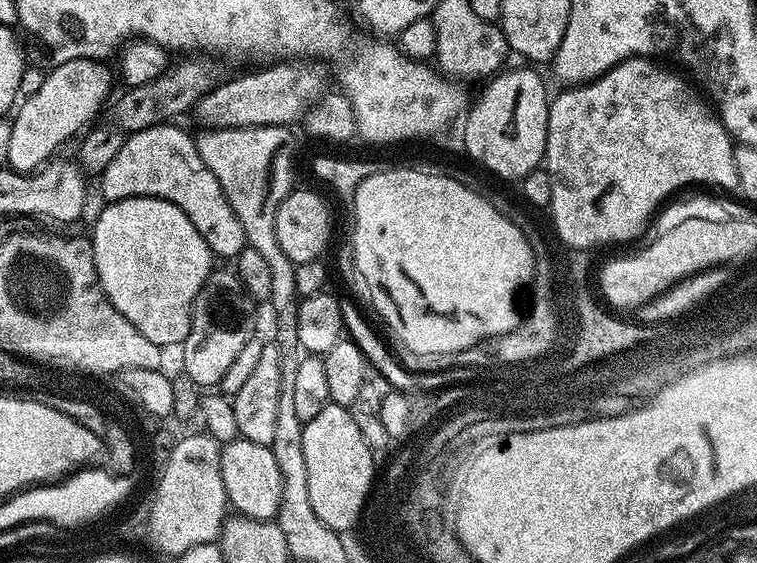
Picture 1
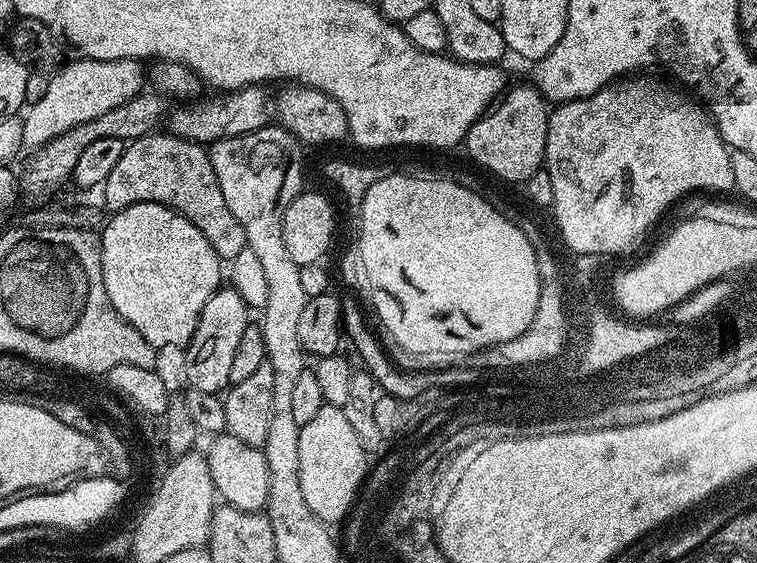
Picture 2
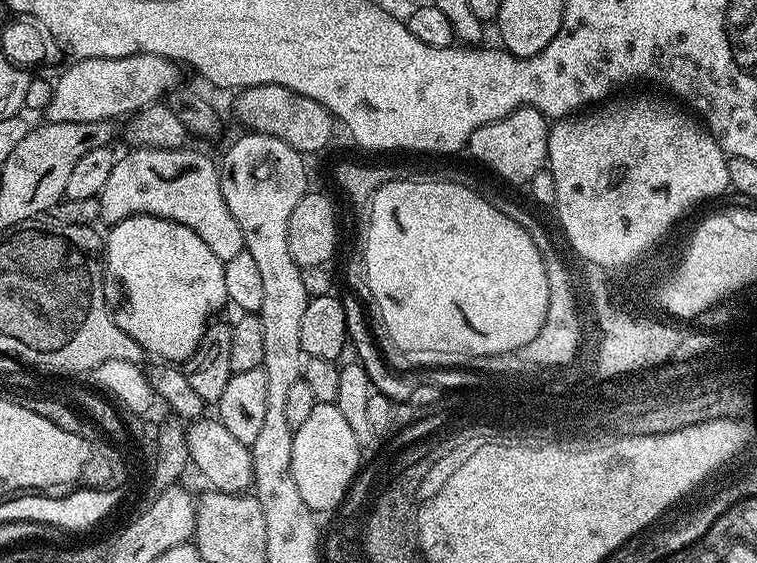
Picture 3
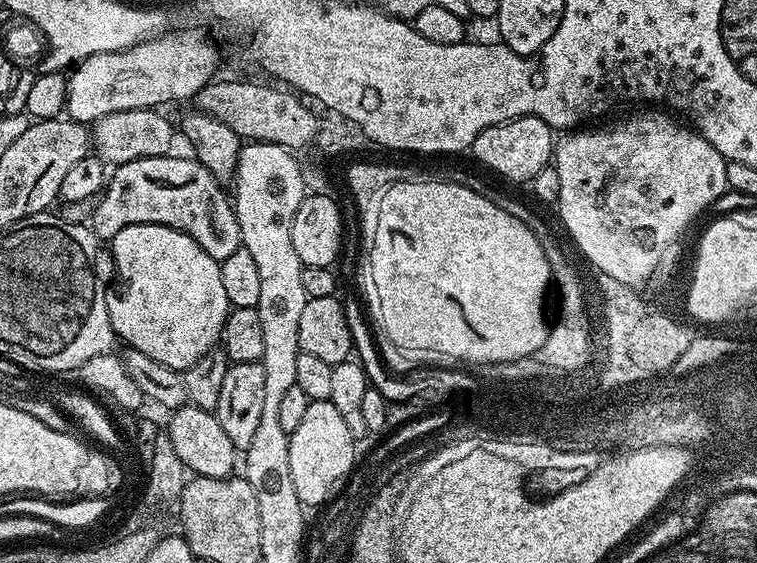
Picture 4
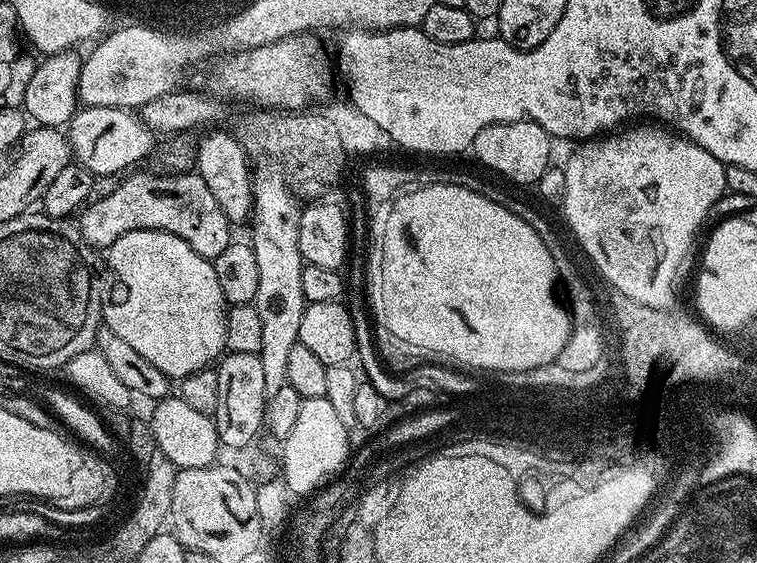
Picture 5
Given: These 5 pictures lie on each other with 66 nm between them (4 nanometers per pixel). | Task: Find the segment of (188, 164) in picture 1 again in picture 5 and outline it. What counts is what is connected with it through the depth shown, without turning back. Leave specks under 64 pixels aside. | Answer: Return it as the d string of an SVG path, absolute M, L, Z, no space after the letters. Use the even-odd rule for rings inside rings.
M156 170L140 171L125 175L112 194L87 205L79 213L78 227L89 248L107 250L122 238L122 234L130 234L134 230L158 230L182 238L202 254L202 258L214 261L228 244L233 243L233 225L226 218L222 206L218 206L218 198L210 194L210 186L206 186L199 172L189 170L161 174Z

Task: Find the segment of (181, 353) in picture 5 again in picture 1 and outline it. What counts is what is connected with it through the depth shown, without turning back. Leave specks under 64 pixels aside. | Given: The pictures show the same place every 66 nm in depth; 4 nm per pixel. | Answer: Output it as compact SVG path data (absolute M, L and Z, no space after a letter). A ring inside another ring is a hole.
M122 198L103 206L105 208L101 210L90 235L100 289L135 328L150 338L150 342L161 346L183 345L192 336L192 306L196 302L196 295L204 289L209 274L214 270L210 246L202 234L194 230L194 222L190 222L190 218L186 218L178 206L162 198Z

